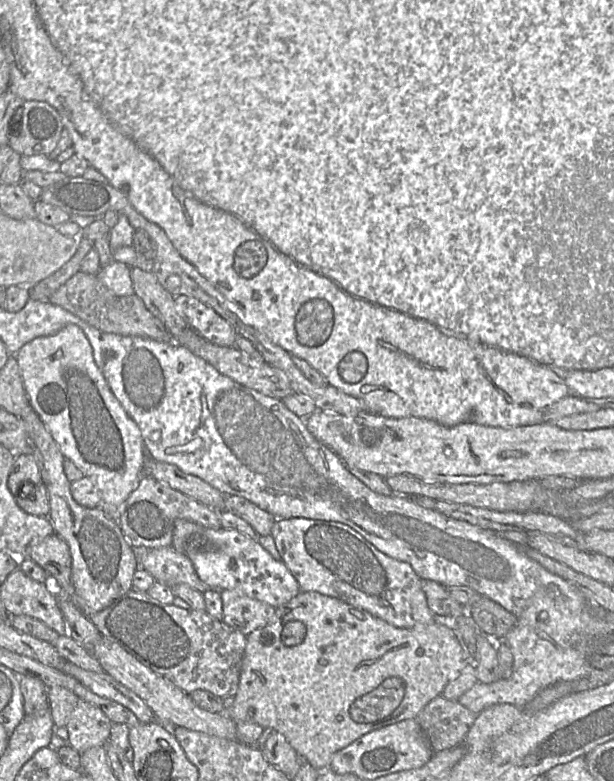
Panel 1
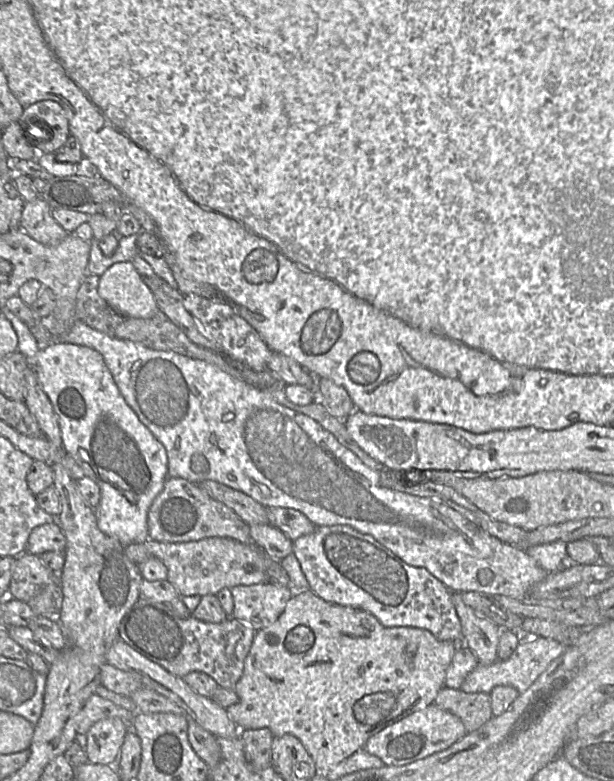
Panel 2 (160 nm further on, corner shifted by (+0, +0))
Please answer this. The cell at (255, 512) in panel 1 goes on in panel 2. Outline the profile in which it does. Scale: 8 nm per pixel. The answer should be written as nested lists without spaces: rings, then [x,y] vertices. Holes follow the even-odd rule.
[[[272,507],[267,508],[267,511],[269,524],[282,531],[292,541],[313,533],[317,528],[305,515],[297,510]]]

